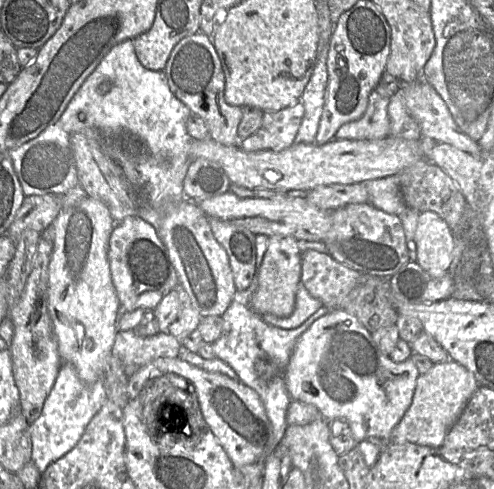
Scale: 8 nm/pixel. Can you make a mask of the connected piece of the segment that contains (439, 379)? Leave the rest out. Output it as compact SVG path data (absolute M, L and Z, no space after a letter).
M454 360L433 364L428 372L418 377L412 403L391 432L389 439L368 438L364 441L382 448L387 444L405 443L439 447L478 387L474 374Z

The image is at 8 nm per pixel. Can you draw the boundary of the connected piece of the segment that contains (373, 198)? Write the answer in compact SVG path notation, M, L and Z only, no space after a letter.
M397 175L363 181L369 193L369 203L390 214L400 215L407 207Z

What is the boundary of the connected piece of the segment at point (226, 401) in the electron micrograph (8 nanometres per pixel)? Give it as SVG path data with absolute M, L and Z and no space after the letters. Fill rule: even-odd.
M180 357L157 358L139 368L128 378L126 389L128 398L135 399L147 380L163 374L177 375L187 382L184 387L192 386L204 420L234 467L254 464L267 454L267 444L273 430L265 407L253 389L226 375L202 370Z

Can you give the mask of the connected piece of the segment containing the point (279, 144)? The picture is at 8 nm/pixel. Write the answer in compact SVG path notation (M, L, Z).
M301 100L278 111L264 112L259 129L239 145L247 152L287 149L294 144L304 114Z

